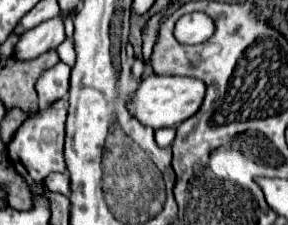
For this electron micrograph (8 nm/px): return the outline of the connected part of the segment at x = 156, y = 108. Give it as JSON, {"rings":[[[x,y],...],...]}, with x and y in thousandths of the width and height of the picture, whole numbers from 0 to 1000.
{"rings":[[[507,338],[486,356],[479,400],[465,427],[438,453],[438,480],[451,480],[451,507],[486,551],[507,551],[535,578],[549,569],[611,569],[625,542],[660,524],[701,462],[715,382],[701,356],[681,347],[618,347],[618,338]]]}

